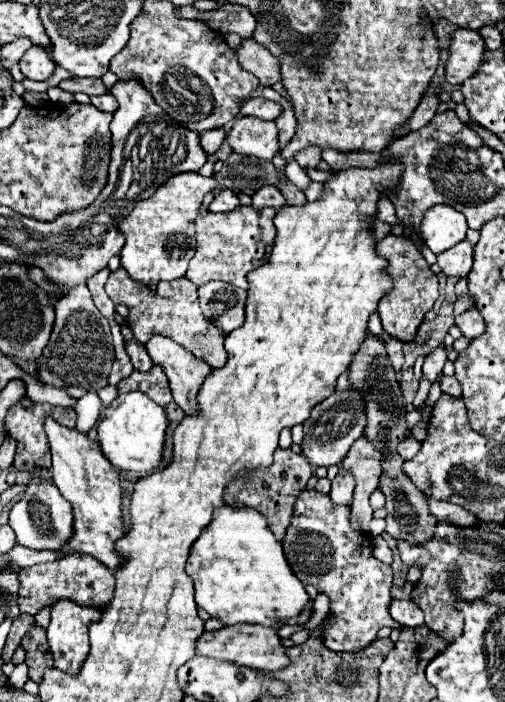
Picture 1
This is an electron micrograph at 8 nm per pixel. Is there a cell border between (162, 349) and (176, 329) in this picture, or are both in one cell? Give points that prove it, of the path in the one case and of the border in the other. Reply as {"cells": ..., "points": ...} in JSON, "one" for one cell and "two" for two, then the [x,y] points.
{"cells":"two","points":[[145,345],[152,339],[152,336],[165,336],[167,339],[173,340],[173,342],[192,352],[194,356],[207,362],[213,369]]}

